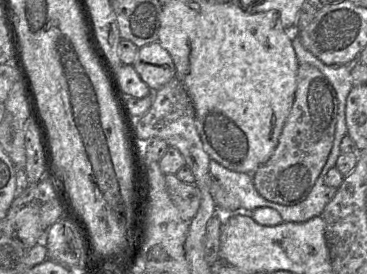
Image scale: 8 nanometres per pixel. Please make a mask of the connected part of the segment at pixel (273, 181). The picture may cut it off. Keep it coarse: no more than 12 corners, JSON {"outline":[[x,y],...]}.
{"outline":[[299,64],[294,101],[268,161],[264,199],[308,196],[332,148],[338,99]]}

